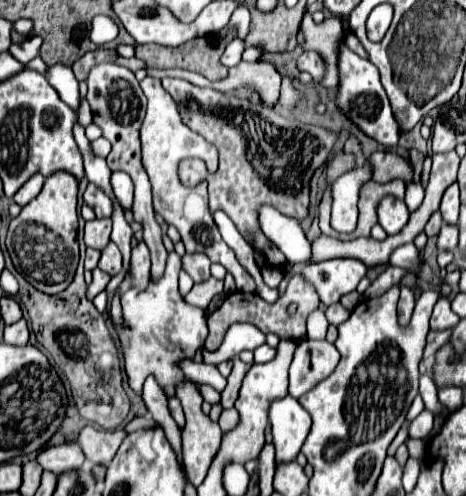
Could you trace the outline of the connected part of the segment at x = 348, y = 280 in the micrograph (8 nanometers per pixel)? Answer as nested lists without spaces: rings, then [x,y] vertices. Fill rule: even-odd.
[[[352,258],[326,260],[308,264],[302,270],[302,276],[316,286],[320,300],[330,306],[340,300],[342,294],[356,290],[358,282],[366,276],[366,264]]]

